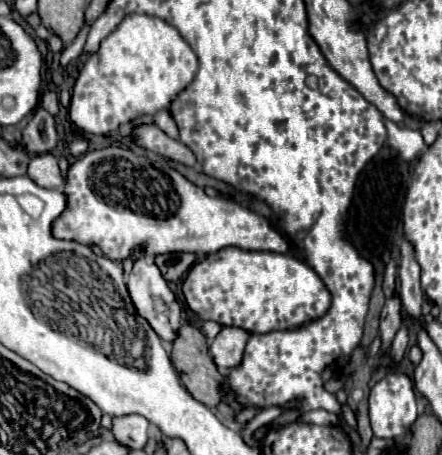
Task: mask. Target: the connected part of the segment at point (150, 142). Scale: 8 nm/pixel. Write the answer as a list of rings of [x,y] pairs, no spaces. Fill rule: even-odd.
[[[144,125],[140,129],[134,131],[136,133],[136,145],[142,147],[142,149],[148,149],[152,153],[158,153],[166,159],[174,159],[174,161],[180,161],[188,167],[196,165],[196,157],[194,153],[182,143],[182,141],[176,141],[172,137],[168,137],[158,125]]]

